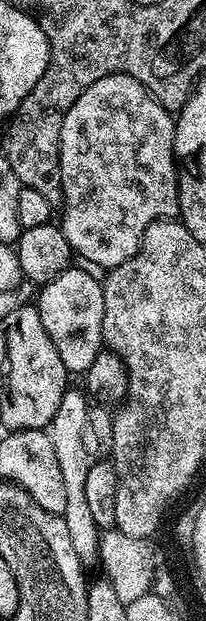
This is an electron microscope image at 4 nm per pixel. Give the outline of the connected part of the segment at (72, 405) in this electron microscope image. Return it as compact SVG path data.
M66 389L63 400L59 400L59 408L55 408L55 416L49 421L47 433L51 436L55 456L59 459L59 472L62 473L63 484L67 488L67 508L63 515L67 533L71 536L71 545L75 552L79 552L82 563L89 564L98 561L97 549L102 535L88 508L87 492L83 492L83 484L87 482L87 472L91 465L91 460L83 448L83 419L87 416L91 402L73 389Z

